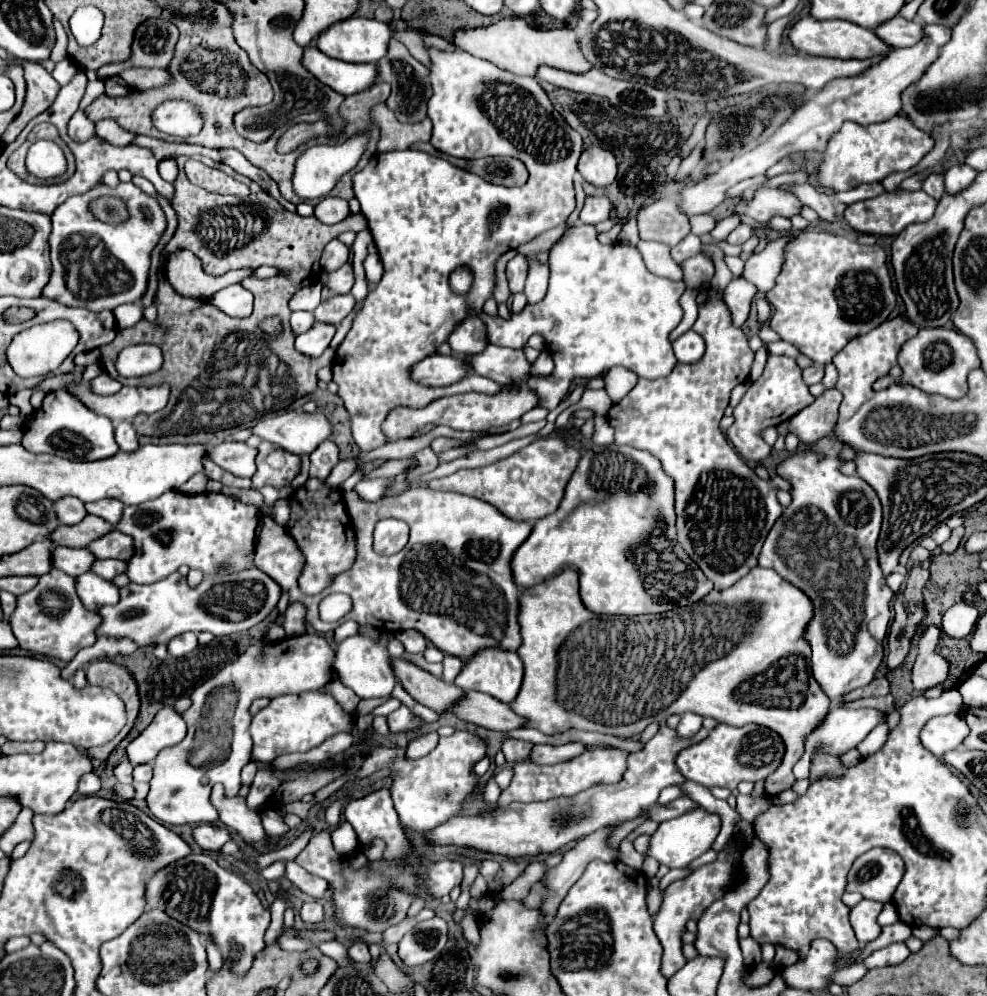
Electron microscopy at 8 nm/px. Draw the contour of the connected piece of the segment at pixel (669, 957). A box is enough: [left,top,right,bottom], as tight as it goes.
[655,838,743,978]

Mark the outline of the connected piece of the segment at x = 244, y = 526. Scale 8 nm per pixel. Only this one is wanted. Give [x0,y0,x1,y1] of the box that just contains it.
[115,490,261,584]

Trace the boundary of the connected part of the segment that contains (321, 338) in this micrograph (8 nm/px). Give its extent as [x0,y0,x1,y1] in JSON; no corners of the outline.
[295,322,335,358]

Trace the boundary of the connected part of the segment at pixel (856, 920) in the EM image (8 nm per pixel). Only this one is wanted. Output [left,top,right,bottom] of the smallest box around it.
[851,900,883,944]

